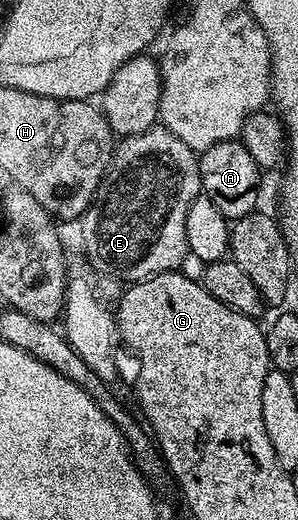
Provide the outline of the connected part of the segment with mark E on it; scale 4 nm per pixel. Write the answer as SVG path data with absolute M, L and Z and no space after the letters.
M154 127L143 131L139 135L122 137L116 142L113 158L109 160L109 170L101 180L101 185L97 188L97 194L92 205L86 211L85 216L80 218L81 225L81 245L85 248L85 257L101 273L106 273L106 278L114 282L136 283L145 281L148 277L154 277L160 273L171 273L182 268L185 257L190 256L189 244L187 243L187 211L191 208L191 203L201 193L201 166L198 154L183 139L178 137L164 127Z

